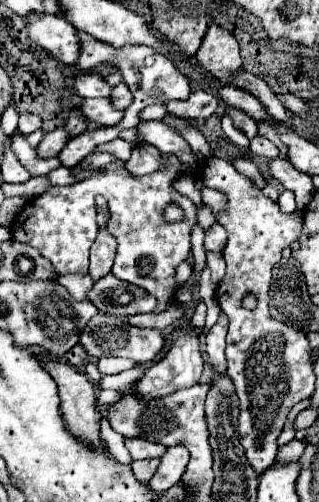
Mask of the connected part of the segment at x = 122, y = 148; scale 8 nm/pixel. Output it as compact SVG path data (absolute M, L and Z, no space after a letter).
M120 138L99 144L95 147L95 151L109 152L123 161L127 161L130 158L132 150L133 144Z

